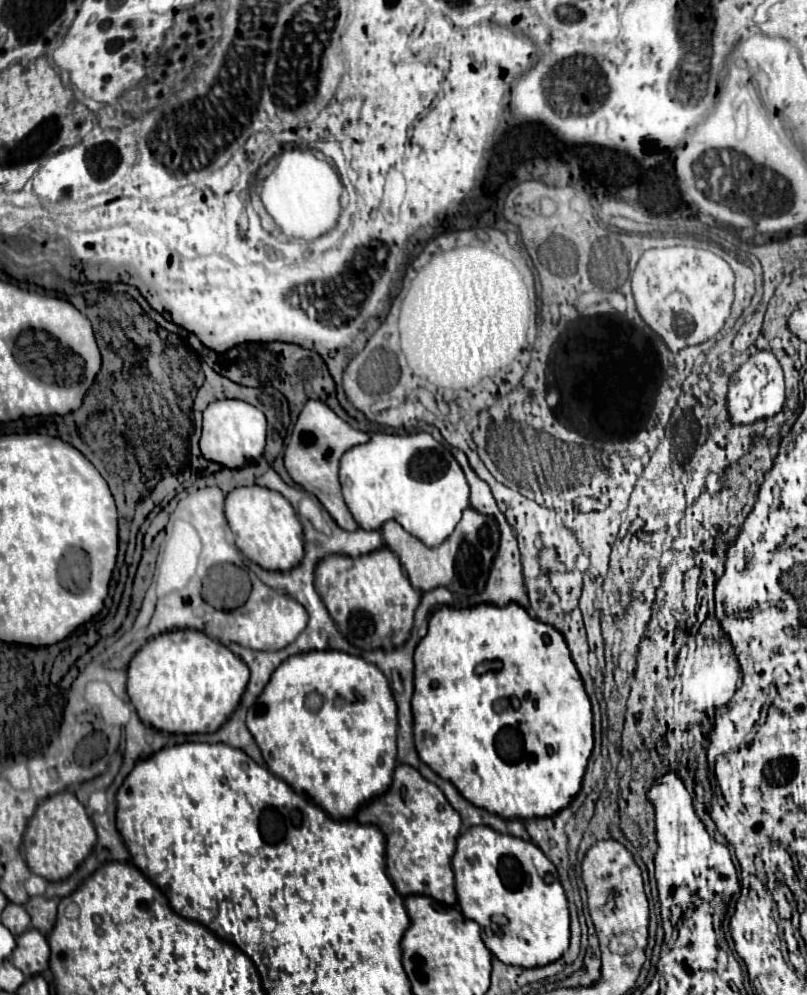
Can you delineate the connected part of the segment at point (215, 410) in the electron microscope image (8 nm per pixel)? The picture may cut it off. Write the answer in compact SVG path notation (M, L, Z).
M221 400L221 402L213 402L203 412L203 434L199 446L203 458L211 462L217 462L225 468L243 468L263 458L265 442L267 442L265 414L247 402Z

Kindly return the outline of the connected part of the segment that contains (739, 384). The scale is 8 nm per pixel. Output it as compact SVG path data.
M769 350L755 352L745 364L739 366L735 378L731 378L727 392L727 414L731 424L753 424L763 418L773 418L785 406L785 380L783 368L775 354Z

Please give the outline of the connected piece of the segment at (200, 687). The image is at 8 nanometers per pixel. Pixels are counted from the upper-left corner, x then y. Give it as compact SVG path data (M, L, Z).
M173 630L151 638L129 662L127 674L127 694L141 722L169 734L207 734L219 730L239 706L249 682L247 664L219 640L213 640L197 630Z

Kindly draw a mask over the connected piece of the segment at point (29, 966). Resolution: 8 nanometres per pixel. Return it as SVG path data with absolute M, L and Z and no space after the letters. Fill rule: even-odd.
M31 928L27 934L17 938L17 948L15 954L11 954L11 962L25 974L25 978L31 978L43 974L49 968L49 956L51 950L47 938L39 930Z

